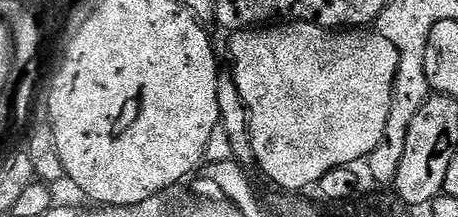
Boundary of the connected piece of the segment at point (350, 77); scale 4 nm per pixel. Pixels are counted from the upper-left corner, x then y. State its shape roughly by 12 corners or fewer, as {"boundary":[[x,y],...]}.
{"boundary":[[374,29],[229,36],[257,170],[286,191],[380,145]]}

